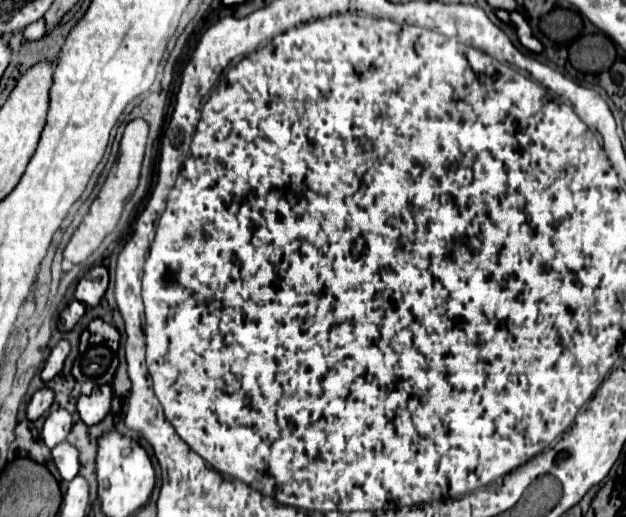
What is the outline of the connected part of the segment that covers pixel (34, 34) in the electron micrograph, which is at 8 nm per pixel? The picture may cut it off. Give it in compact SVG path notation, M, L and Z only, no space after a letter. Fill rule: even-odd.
M44 18L39 19L37 22L33 22L27 28L24 29L24 38L23 41L27 40L37 40L42 38L45 35L45 20Z

